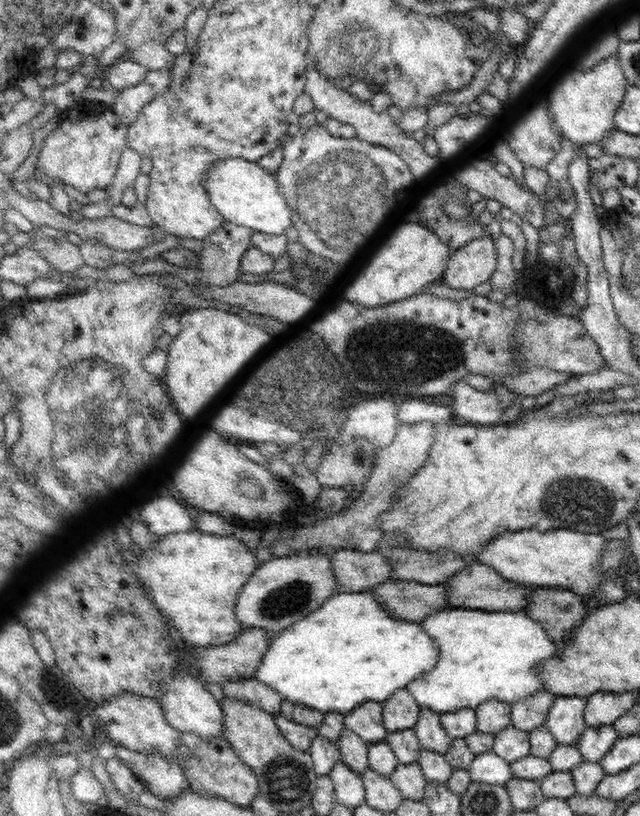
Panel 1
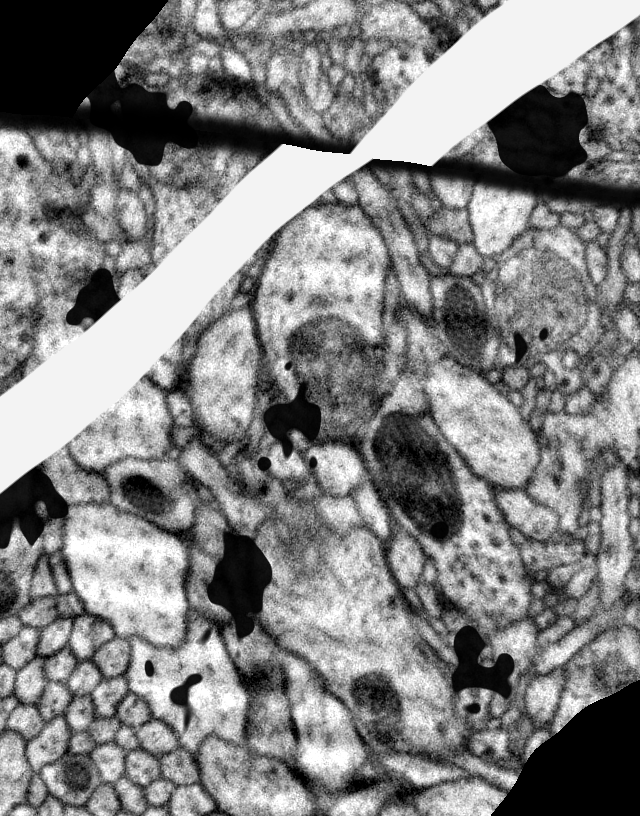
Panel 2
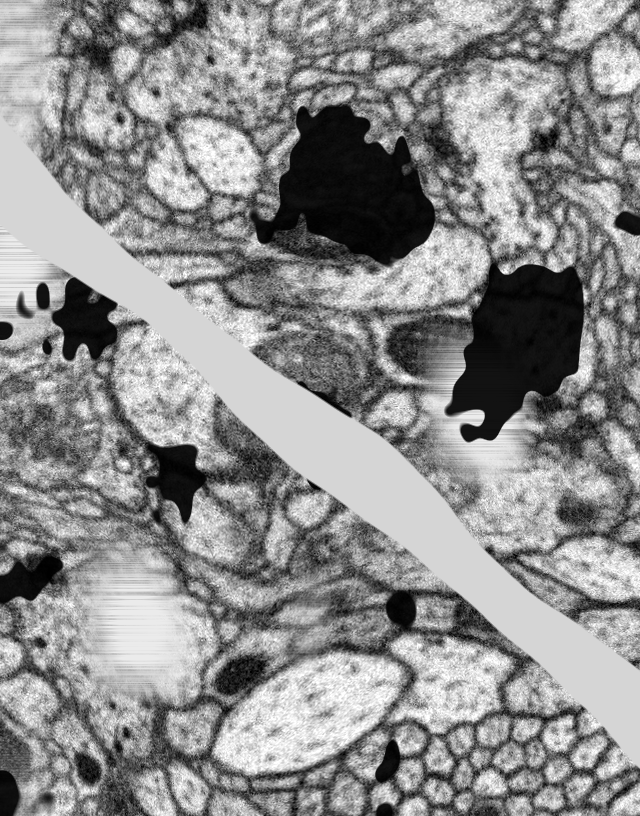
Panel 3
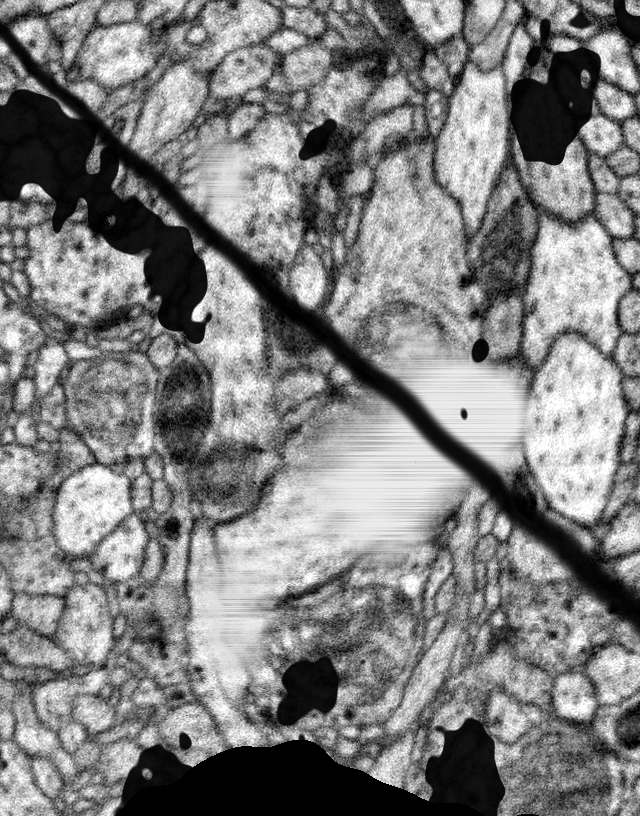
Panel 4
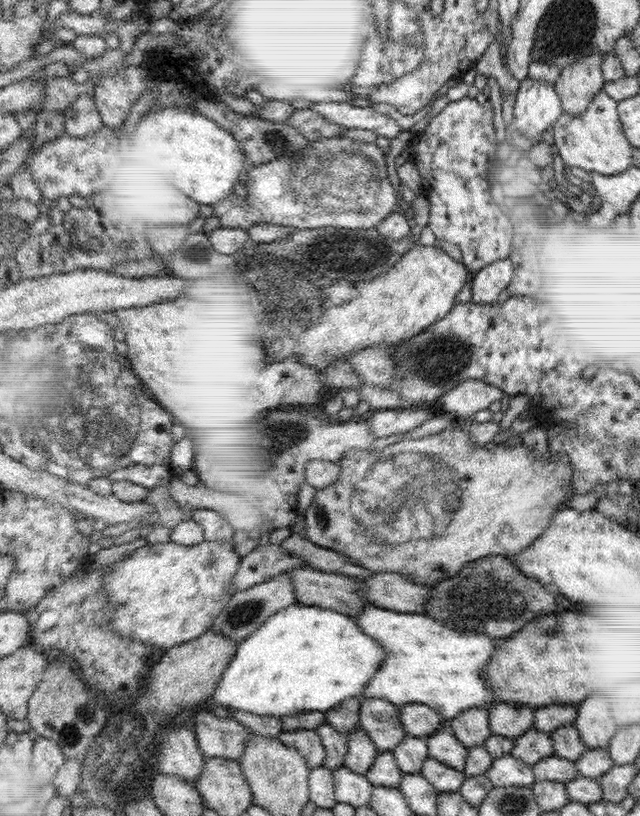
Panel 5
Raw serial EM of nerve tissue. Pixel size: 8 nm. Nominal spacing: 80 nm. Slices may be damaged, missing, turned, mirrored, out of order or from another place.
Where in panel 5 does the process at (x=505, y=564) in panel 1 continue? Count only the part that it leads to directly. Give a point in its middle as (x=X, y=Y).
(x=590, y=558)

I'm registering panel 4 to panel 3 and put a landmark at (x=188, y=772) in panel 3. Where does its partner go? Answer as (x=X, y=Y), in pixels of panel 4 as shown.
(x=605, y=540)

